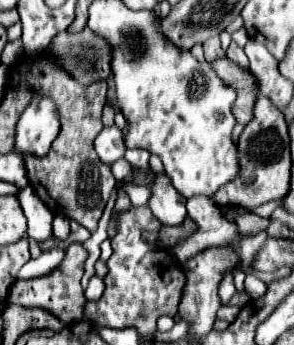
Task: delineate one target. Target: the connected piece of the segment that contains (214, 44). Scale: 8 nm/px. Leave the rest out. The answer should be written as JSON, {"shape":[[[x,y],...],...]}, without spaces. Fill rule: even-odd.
{"shape":[[[214,36],[208,39],[203,44],[204,56],[206,61],[211,62],[216,58],[221,58],[225,56],[225,52],[221,48],[220,39],[218,36]]]}

